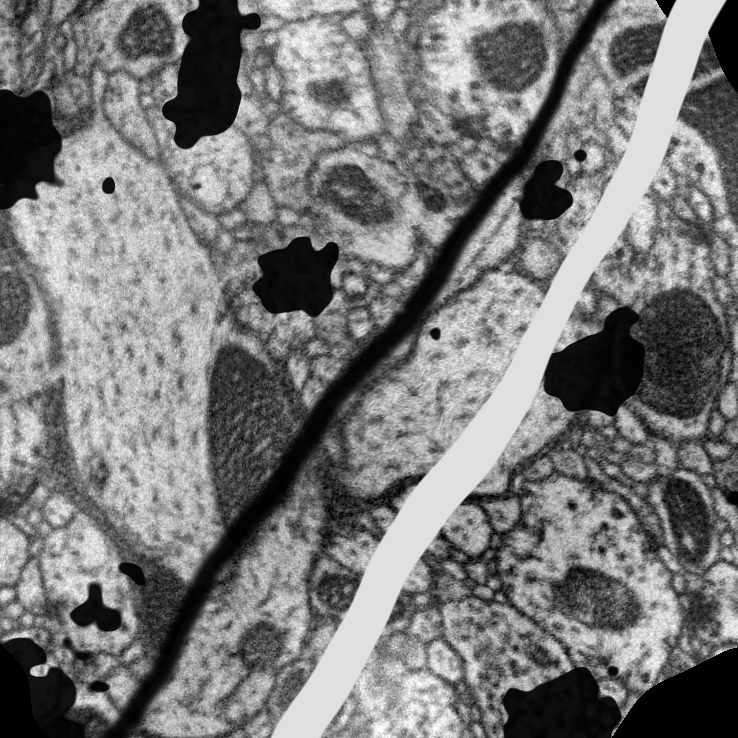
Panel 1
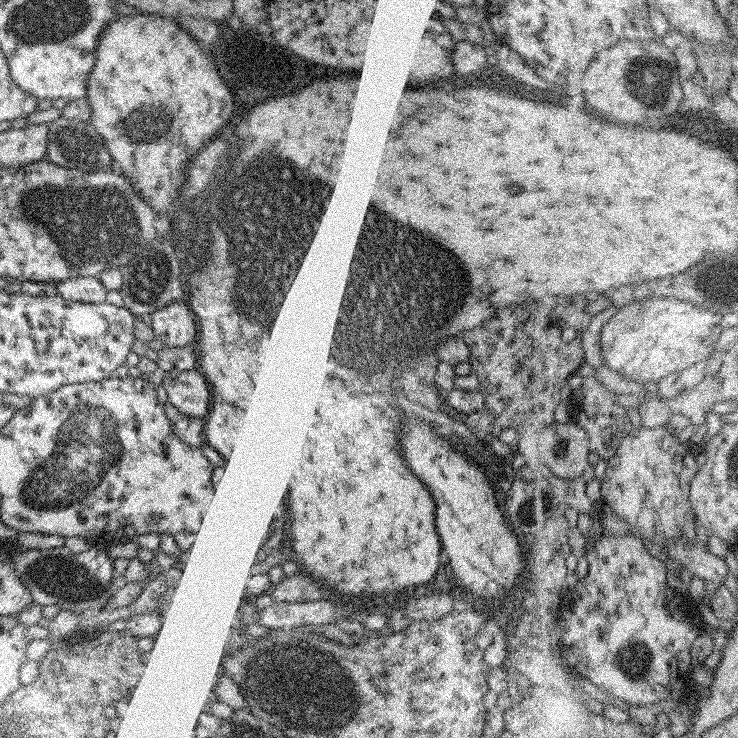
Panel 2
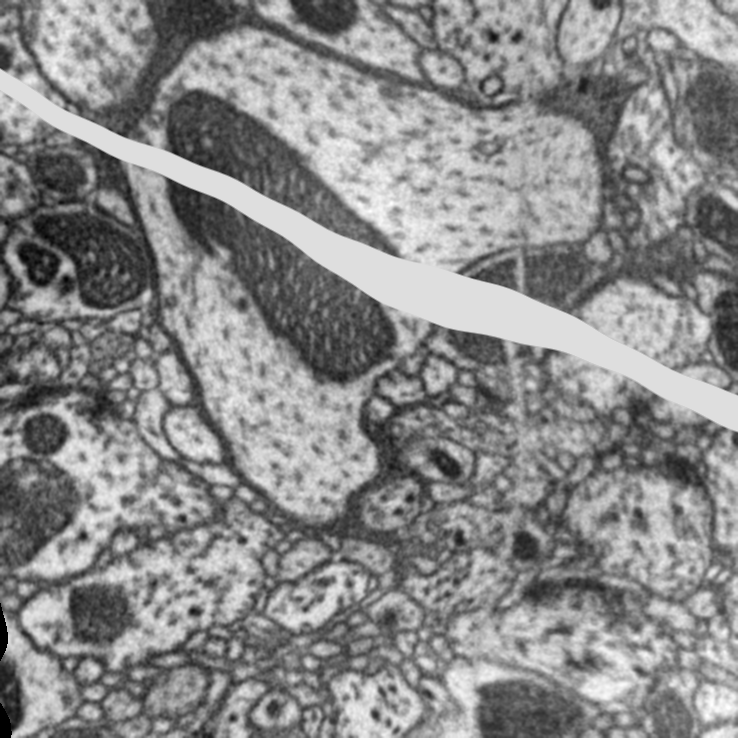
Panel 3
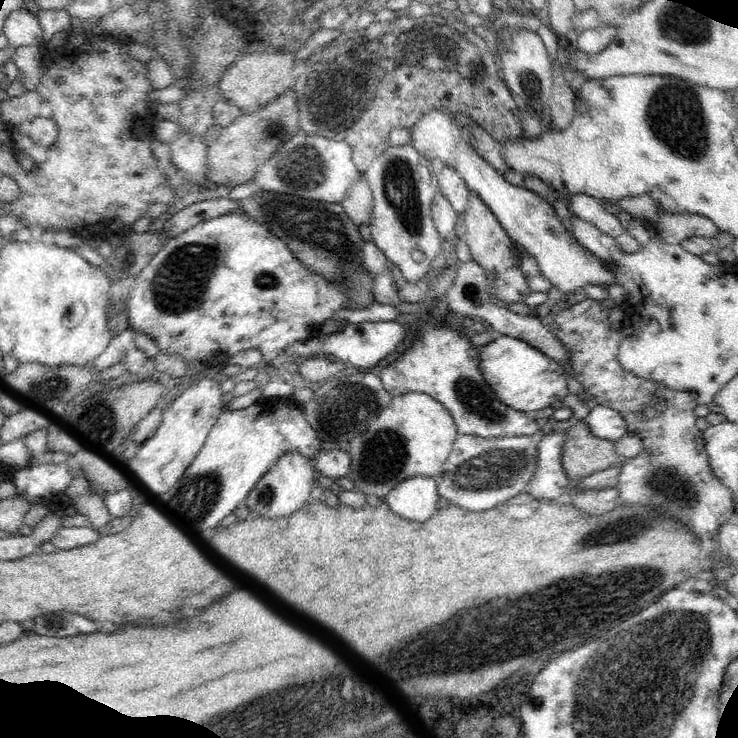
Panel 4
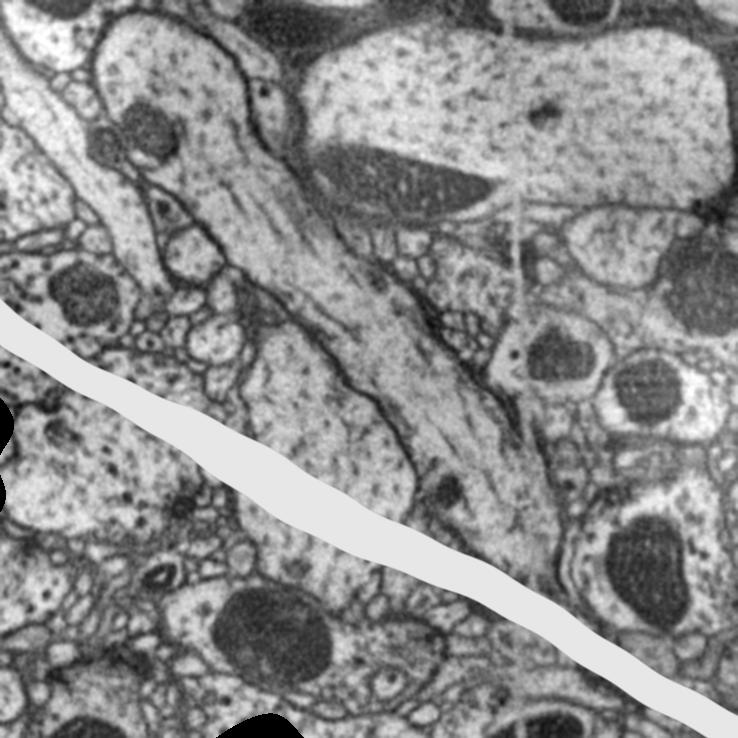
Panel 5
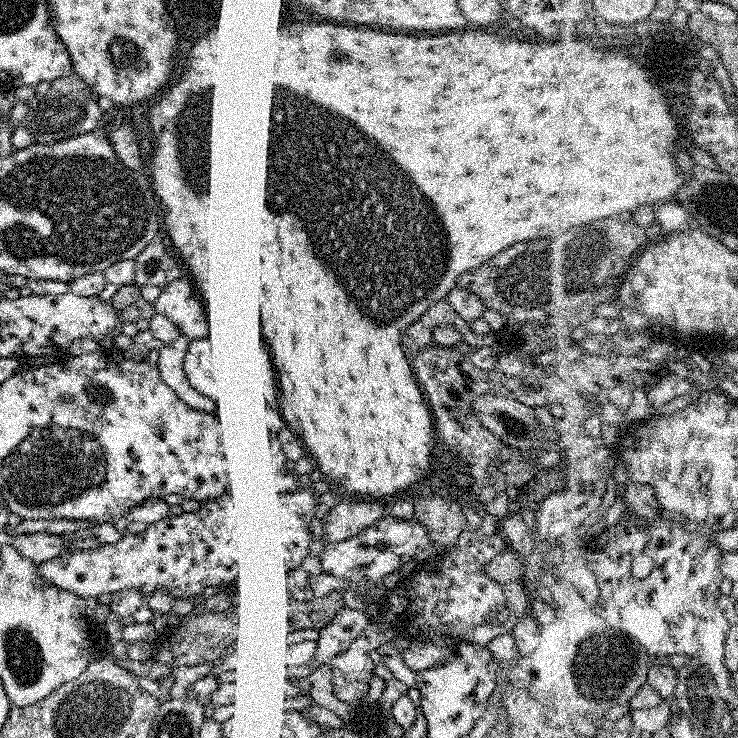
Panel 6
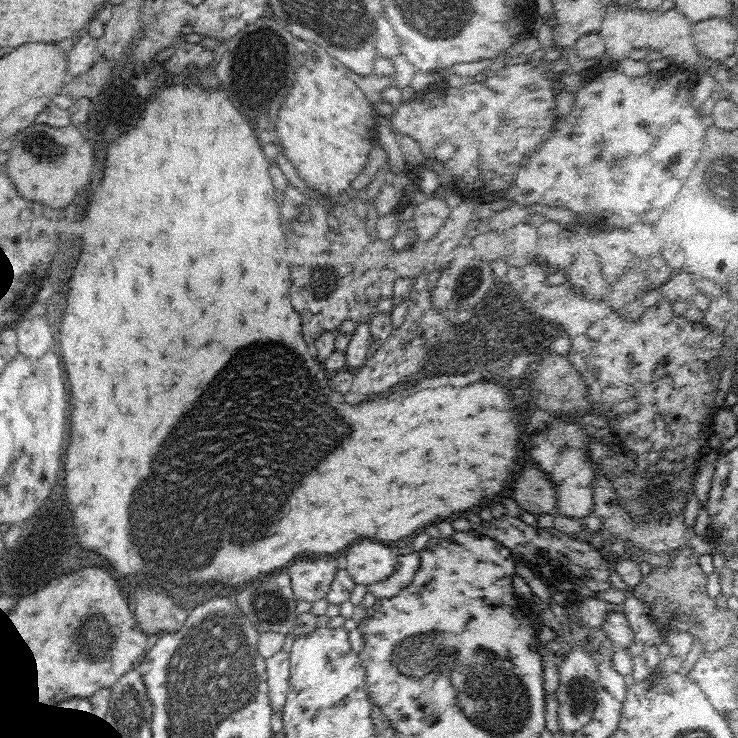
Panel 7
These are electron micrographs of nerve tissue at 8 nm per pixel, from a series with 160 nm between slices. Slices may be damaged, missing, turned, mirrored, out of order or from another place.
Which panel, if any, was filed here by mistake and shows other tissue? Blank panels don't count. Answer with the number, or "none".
4

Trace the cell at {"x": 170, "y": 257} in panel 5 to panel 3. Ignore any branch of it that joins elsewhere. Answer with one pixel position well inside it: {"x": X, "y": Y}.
{"x": 175, "y": 382}

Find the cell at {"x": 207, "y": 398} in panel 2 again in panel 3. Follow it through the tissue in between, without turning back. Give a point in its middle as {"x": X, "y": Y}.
{"x": 190, "y": 435}

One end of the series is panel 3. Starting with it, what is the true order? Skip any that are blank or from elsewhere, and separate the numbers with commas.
3, 6, 7, 2, 1, 5

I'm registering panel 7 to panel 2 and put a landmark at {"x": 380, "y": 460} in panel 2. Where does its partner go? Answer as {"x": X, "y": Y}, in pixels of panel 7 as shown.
{"x": 394, "y": 438}

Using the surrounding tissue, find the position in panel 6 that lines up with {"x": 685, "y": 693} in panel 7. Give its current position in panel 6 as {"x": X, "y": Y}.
{"x": 78, "y": 663}

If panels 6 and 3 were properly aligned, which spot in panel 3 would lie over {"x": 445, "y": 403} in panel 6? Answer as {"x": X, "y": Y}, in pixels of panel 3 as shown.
{"x": 412, "y": 456}

